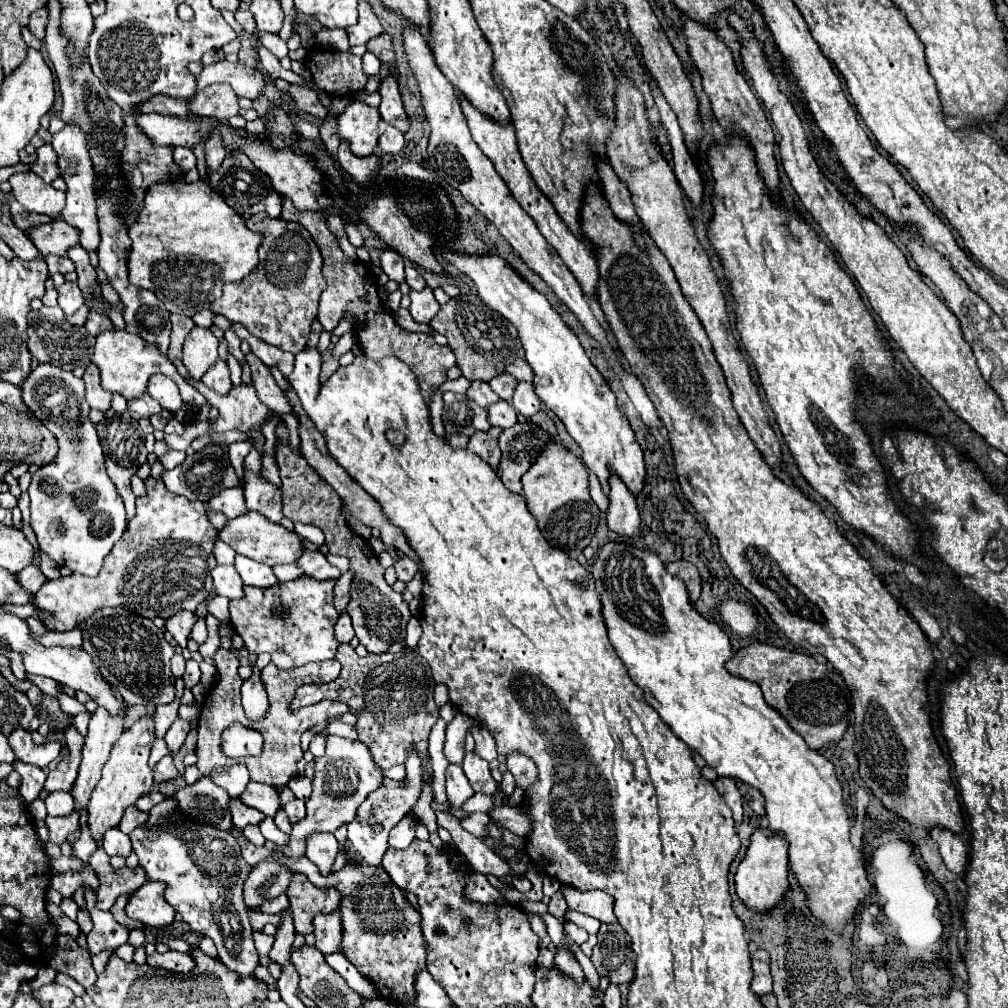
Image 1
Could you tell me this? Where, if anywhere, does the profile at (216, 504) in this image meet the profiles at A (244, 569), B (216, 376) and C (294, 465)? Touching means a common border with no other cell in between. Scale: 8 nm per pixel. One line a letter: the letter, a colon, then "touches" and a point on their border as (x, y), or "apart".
A: apart
B: apart
C: apart

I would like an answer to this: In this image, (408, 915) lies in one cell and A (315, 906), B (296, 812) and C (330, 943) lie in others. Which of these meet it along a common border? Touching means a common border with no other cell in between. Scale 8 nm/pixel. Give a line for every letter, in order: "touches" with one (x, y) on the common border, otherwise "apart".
A: touches (322, 887)
B: apart
C: touches (342, 930)

